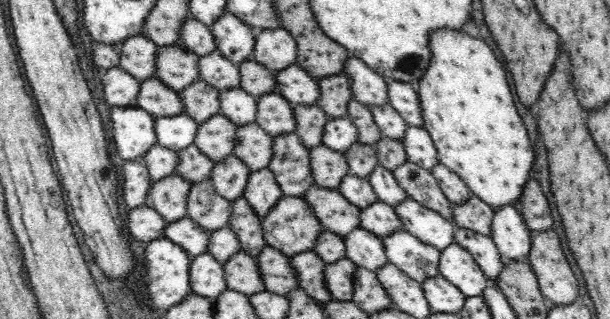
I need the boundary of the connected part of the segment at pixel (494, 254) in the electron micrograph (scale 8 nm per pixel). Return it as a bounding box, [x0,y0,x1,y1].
[453,227,504,291]

